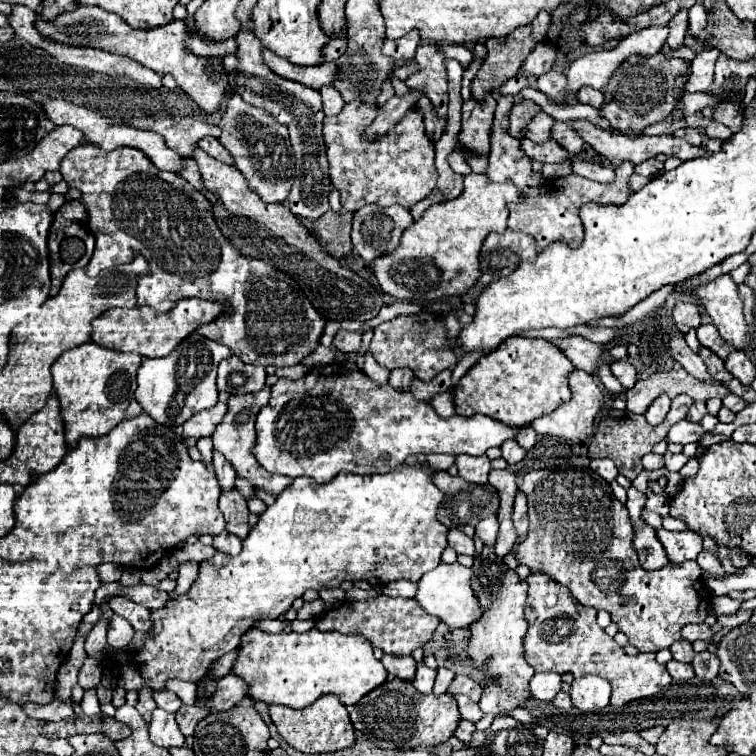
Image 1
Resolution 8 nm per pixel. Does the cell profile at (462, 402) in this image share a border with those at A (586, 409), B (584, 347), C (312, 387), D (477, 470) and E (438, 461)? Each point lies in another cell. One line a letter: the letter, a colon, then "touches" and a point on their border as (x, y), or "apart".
A: touches (562, 402)
B: touches (563, 353)
C: touches (488, 416)
D: apart
E: apart

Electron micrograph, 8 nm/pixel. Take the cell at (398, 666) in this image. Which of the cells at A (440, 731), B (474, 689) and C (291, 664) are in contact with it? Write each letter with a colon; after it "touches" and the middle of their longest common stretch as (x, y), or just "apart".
A: touches (400, 678)
B: apart
C: touches (384, 667)

